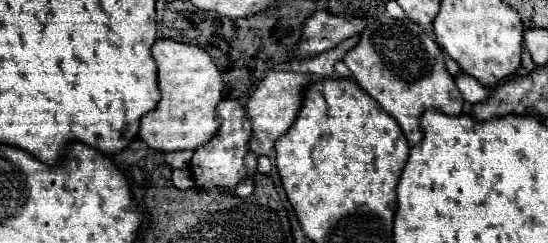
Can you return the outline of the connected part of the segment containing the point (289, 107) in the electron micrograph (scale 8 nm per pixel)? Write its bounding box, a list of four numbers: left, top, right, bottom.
[245,71,311,155]

